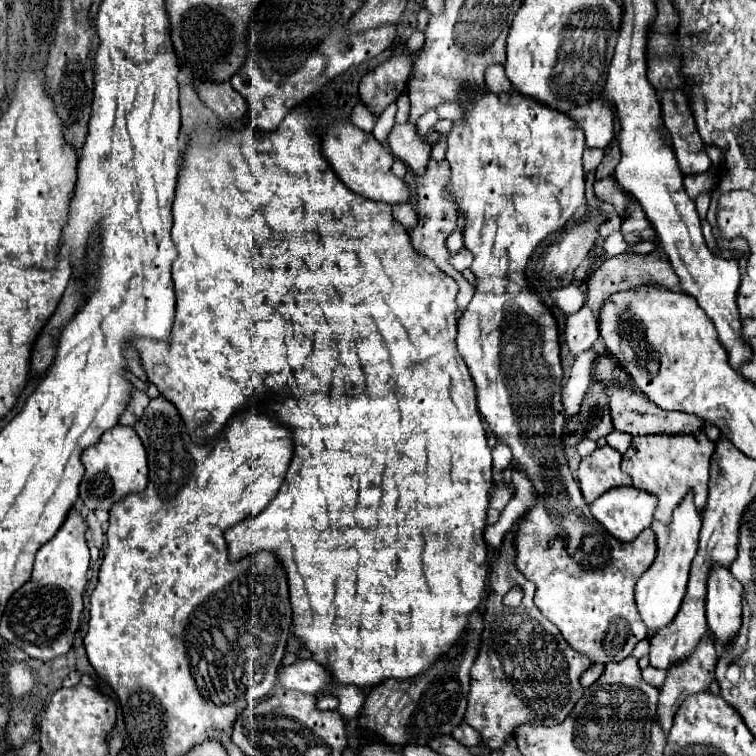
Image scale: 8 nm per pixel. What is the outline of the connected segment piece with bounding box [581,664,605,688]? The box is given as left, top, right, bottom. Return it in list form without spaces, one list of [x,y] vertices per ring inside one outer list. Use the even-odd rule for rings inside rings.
[[[591,664],[591,668],[585,670],[585,674],[581,674],[581,686],[583,686],[583,688],[589,688],[589,686],[601,676],[603,668],[605,668],[605,666],[601,666],[601,664]]]

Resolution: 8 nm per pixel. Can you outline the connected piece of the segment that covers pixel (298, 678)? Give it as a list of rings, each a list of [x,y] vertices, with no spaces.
[[[297,660],[293,666],[279,672],[279,684],[289,690],[315,694],[329,686],[329,672],[325,672],[315,660]]]

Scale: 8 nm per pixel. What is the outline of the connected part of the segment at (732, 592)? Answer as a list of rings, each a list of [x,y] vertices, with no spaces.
[[[713,564],[707,580],[707,626],[713,638],[725,646],[741,628],[743,586],[727,566]]]

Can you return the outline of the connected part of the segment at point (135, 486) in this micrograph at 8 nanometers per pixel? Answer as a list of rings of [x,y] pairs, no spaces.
[[[115,424],[113,430],[105,432],[97,444],[83,452],[81,460],[85,476],[79,484],[79,498],[89,510],[111,510],[123,496],[141,492],[147,486],[147,454],[139,436],[129,426]]]

